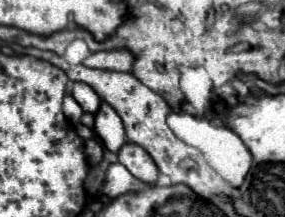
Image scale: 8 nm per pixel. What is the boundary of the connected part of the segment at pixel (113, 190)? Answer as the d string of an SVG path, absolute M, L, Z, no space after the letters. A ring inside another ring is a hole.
M113 163L107 169L105 175L105 183L101 187L101 193L109 195L109 197L119 197L123 193L131 193L131 191L143 191L147 187L147 183L133 179L133 175L121 165L121 163Z

